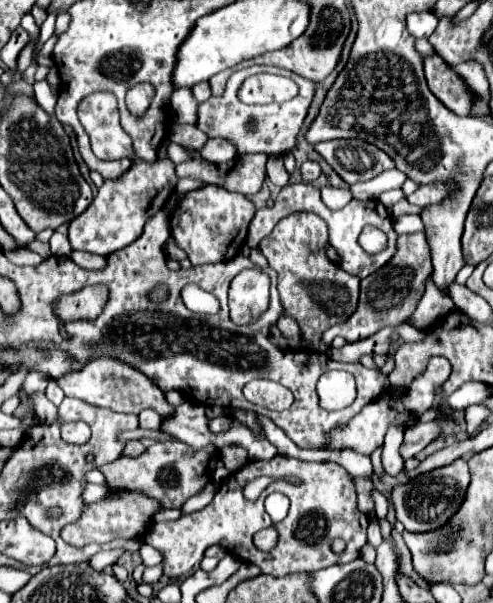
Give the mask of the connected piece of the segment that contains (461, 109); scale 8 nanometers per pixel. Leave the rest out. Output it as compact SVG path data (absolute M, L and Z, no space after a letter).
M434 55L424 59L424 73L428 79L430 91L456 115L470 115L472 93L464 85L464 81L442 61L442 57Z

